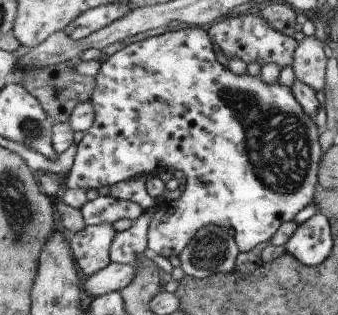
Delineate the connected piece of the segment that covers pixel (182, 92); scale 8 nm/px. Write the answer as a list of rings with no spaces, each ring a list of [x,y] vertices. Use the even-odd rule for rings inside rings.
[[[180,25],[176,29],[168,29],[164,33],[148,37],[143,41],[138,41],[122,50],[114,53],[106,59],[99,69],[96,91],[92,95],[92,105],[96,112],[94,125],[85,134],[78,144],[78,153],[75,158],[74,167],[65,179],[62,179],[63,188],[67,189],[100,189],[100,187],[113,187],[116,183],[133,179],[138,175],[157,174],[166,169],[182,171],[185,175],[185,189],[183,194],[176,200],[169,203],[162,203],[156,210],[156,215],[152,219],[150,231],[148,233],[149,249],[156,252],[158,256],[167,258],[178,256],[194,239],[194,235],[202,227],[210,227],[210,223],[218,227],[231,228],[234,233],[234,242],[238,251],[250,251],[259,243],[269,240],[284,222],[293,221],[294,216],[311,203],[314,197],[317,184],[317,173],[319,167],[320,145],[318,145],[317,128],[312,119],[302,111],[293,99],[291,89],[284,87],[282,83],[262,83],[259,75],[234,75],[226,67],[222,67],[212,53],[206,28],[196,26]]]

